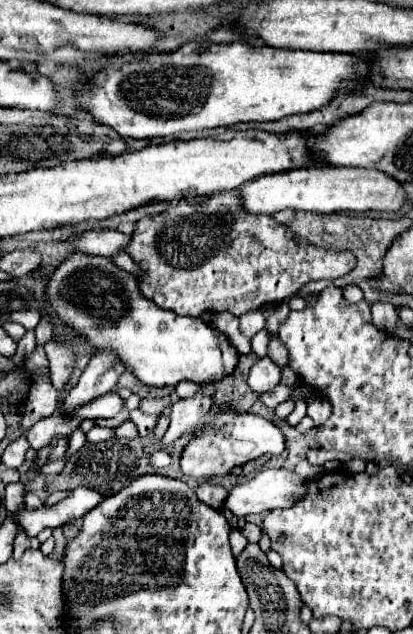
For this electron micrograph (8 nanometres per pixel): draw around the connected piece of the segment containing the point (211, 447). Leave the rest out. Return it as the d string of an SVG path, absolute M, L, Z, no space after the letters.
M223 412L217 418L213 418L203 430L197 432L197 436L185 446L183 458L181 458L181 470L185 476L207 480L211 476L223 476L233 466L245 464L249 460L255 460L263 454L281 454L285 448L283 430L275 426L271 420L265 420L255 414L243 414L233 416L231 412Z

